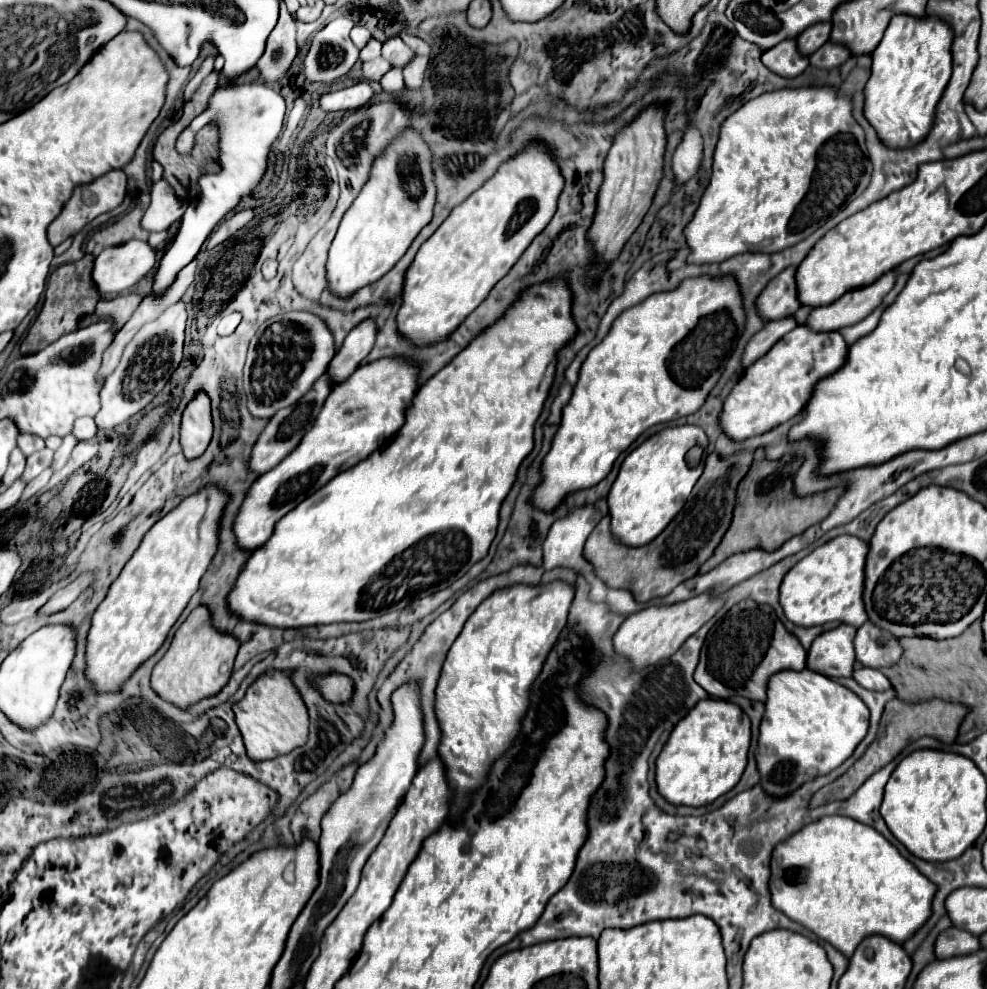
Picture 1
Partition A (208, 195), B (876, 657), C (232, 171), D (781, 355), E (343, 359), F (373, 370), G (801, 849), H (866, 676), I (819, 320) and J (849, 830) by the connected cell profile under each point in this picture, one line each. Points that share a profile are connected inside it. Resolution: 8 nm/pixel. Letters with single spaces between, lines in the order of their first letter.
A C
B
D
E
F
G J
H
I

